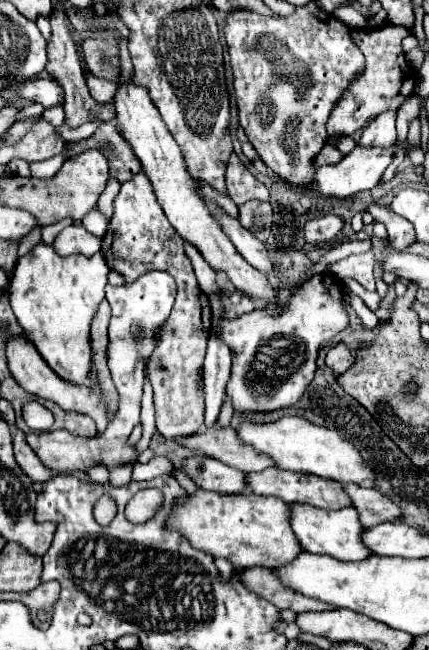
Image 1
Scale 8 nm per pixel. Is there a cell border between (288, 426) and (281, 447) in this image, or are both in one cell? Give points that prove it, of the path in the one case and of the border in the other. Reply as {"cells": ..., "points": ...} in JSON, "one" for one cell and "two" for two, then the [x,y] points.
{"cells":"one","points":[[290,438]]}

